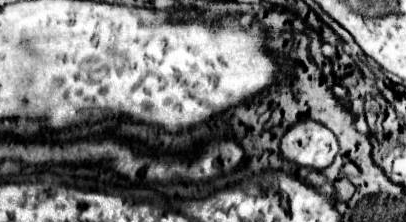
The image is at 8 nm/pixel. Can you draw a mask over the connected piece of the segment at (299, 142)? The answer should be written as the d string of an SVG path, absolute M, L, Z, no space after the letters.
M311 119L295 123L281 139L283 157L297 165L313 167L319 171L333 163L337 151L337 137L325 125Z

